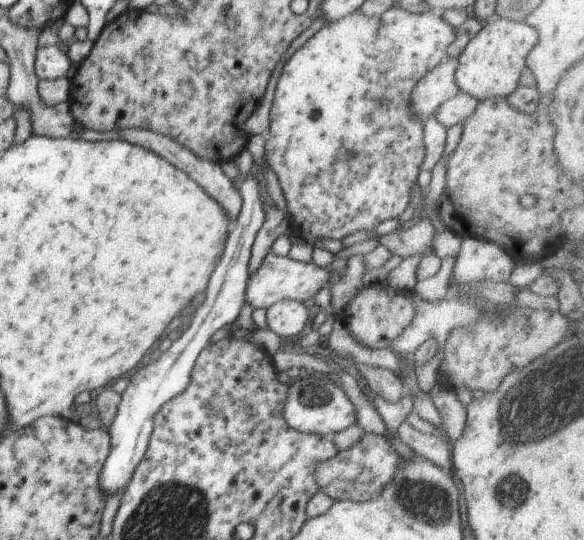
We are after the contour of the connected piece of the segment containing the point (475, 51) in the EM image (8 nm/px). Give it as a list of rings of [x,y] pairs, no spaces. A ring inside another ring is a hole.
[[[493,17],[483,22],[483,28],[468,42],[458,58],[458,68],[454,76],[459,91],[478,101],[495,97],[505,99],[510,96],[520,83],[525,82],[521,78],[522,72],[528,67],[527,60],[536,42],[536,30],[524,21]]]

